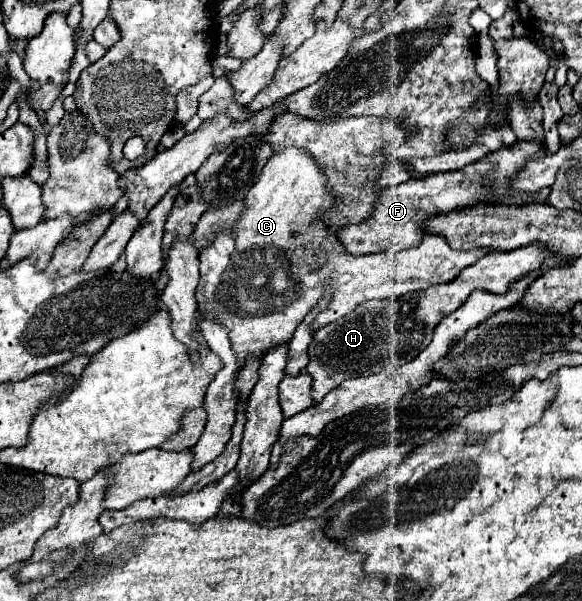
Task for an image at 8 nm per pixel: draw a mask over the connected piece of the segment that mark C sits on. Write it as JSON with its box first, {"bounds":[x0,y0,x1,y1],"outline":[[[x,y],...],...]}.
{"bounds":[216,147,496,365],"outline":[[[286,147],[274,153],[268,163],[264,165],[258,181],[246,195],[246,211],[234,225],[236,229],[236,249],[230,261],[228,271],[224,273],[224,283],[220,285],[222,303],[216,309],[218,321],[230,329],[230,341],[238,357],[238,365],[244,365],[248,355],[266,353],[270,347],[278,343],[286,343],[292,339],[292,333],[302,323],[306,313],[318,303],[322,297],[324,283],[332,283],[334,297],[332,303],[322,311],[314,321],[314,331],[348,315],[360,303],[370,299],[398,299],[412,291],[424,291],[432,285],[448,283],[458,277],[458,273],[476,263],[490,251],[496,249],[468,249],[468,251],[454,251],[446,243],[446,239],[438,235],[424,235],[422,243],[414,249],[404,251],[380,251],[372,255],[352,255],[344,249],[338,237],[322,223],[320,215],[330,211],[334,195],[326,187],[326,175],[318,169],[318,163],[308,151],[300,147]]]}

